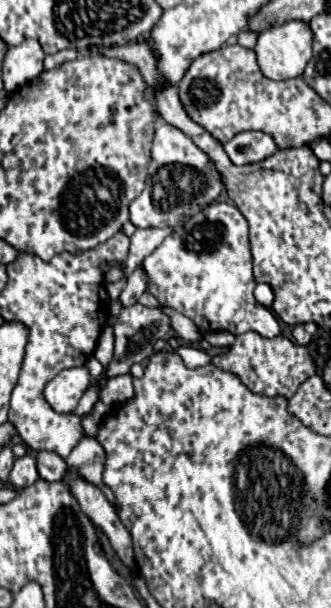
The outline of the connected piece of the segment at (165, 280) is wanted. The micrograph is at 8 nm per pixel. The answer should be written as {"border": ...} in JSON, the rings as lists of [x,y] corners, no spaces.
{"border":[[[212,202],[196,216],[188,218],[182,228],[174,230],[164,242],[144,260],[144,270],[148,274],[148,292],[156,296],[160,304],[166,304],[184,316],[188,316],[198,330],[214,332],[214,330],[228,330],[232,334],[244,334],[248,330],[258,332],[260,336],[272,338],[280,334],[280,326],[274,314],[256,302],[254,298],[254,274],[252,274],[252,254],[250,254],[250,240],[248,240],[248,222],[240,214],[234,204]]]}

